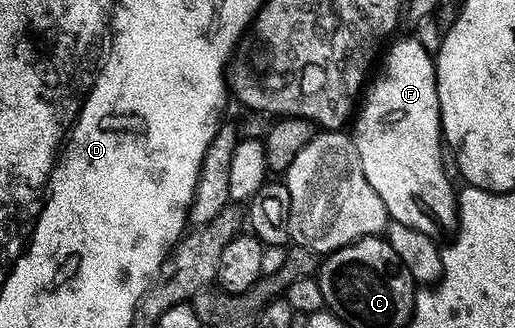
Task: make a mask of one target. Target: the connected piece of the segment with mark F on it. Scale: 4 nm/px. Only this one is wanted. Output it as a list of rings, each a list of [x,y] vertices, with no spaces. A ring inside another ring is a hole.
[[[414,38],[400,40],[390,48],[387,49],[388,57],[387,52],[383,57],[384,73],[376,81],[371,81],[372,89],[370,84],[355,117],[356,153],[362,162],[362,174],[366,182],[370,182],[370,186],[374,186],[374,194],[382,198],[389,217],[395,223],[414,226],[414,230],[422,230],[422,234],[436,238],[439,237],[440,228],[457,227],[458,192],[457,189],[452,189],[452,180],[444,169],[445,149],[442,147],[440,131],[440,103],[436,89],[434,56],[424,49],[422,42]]]

